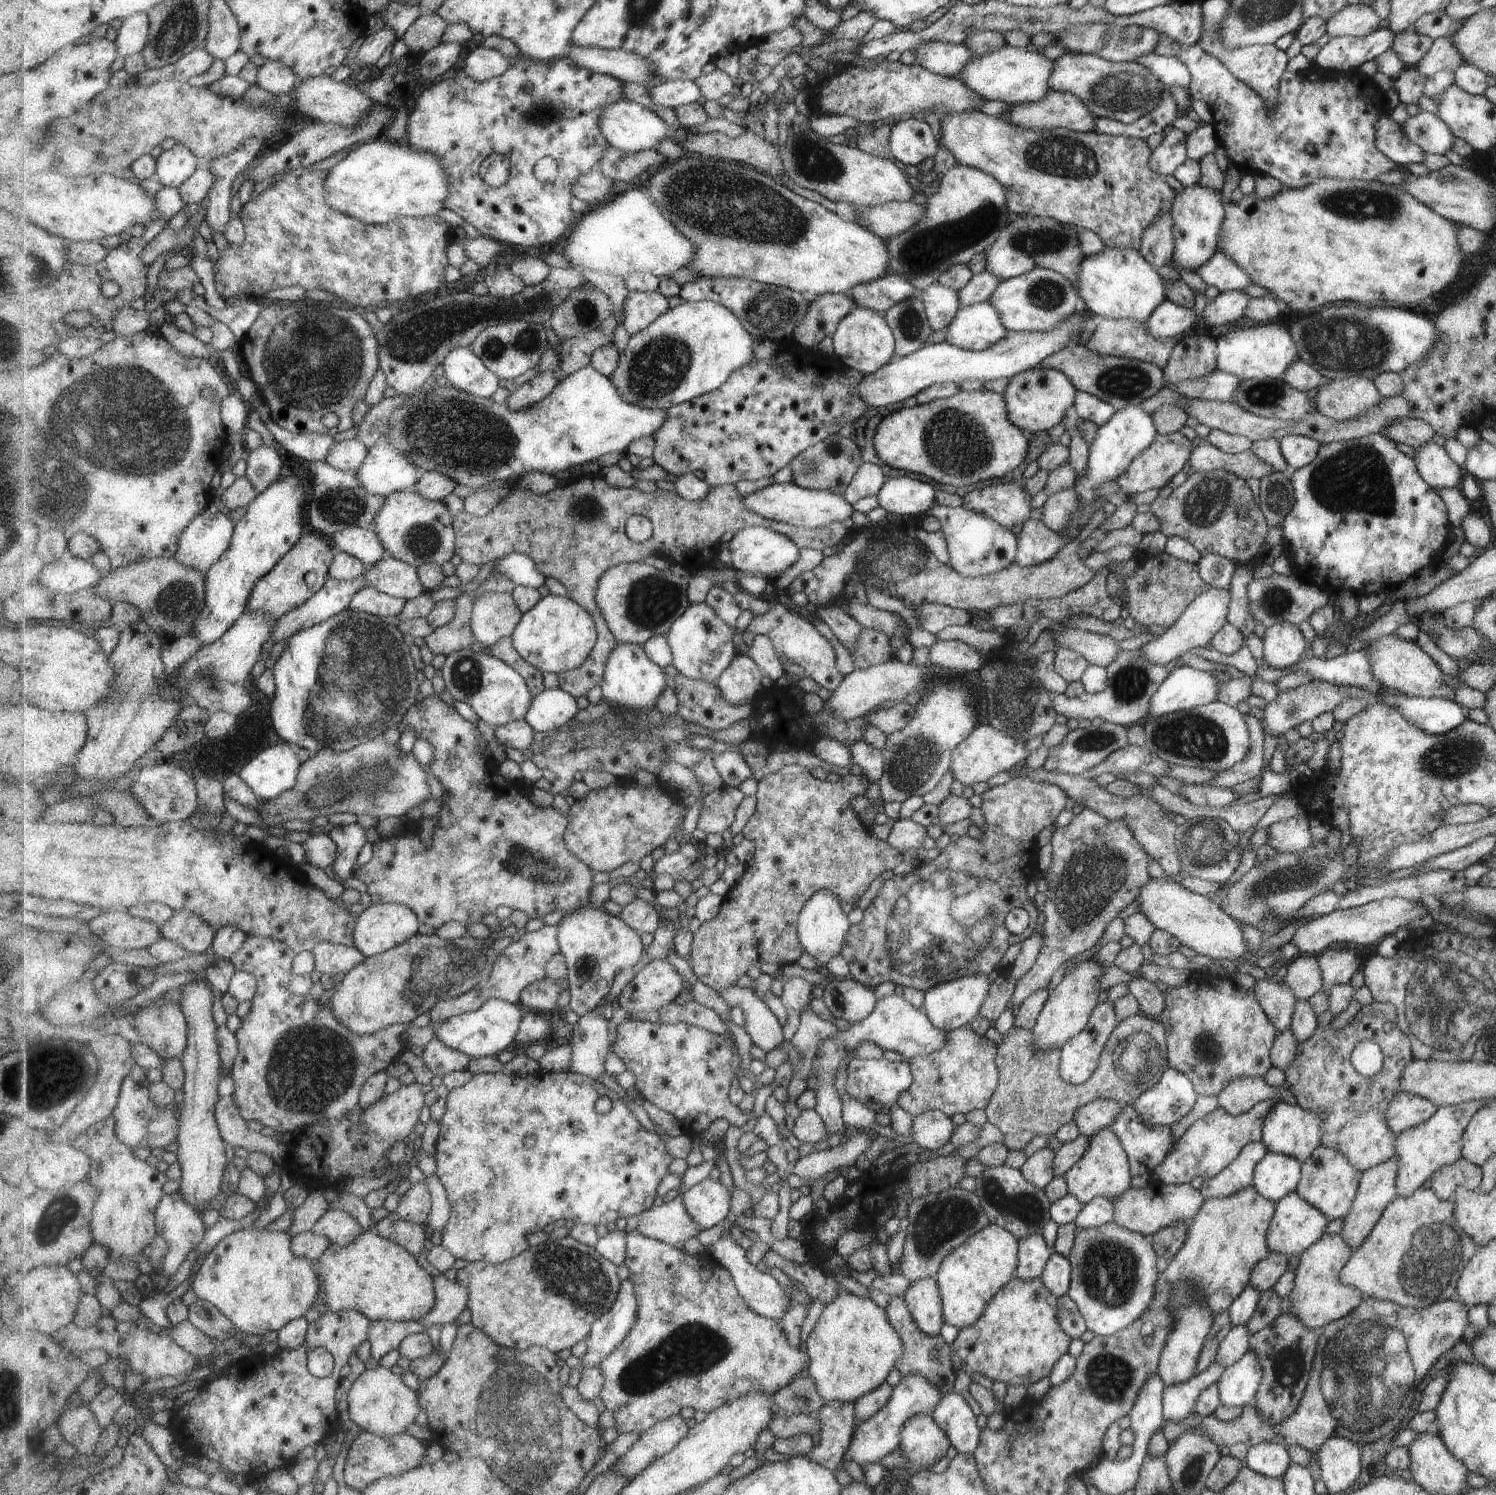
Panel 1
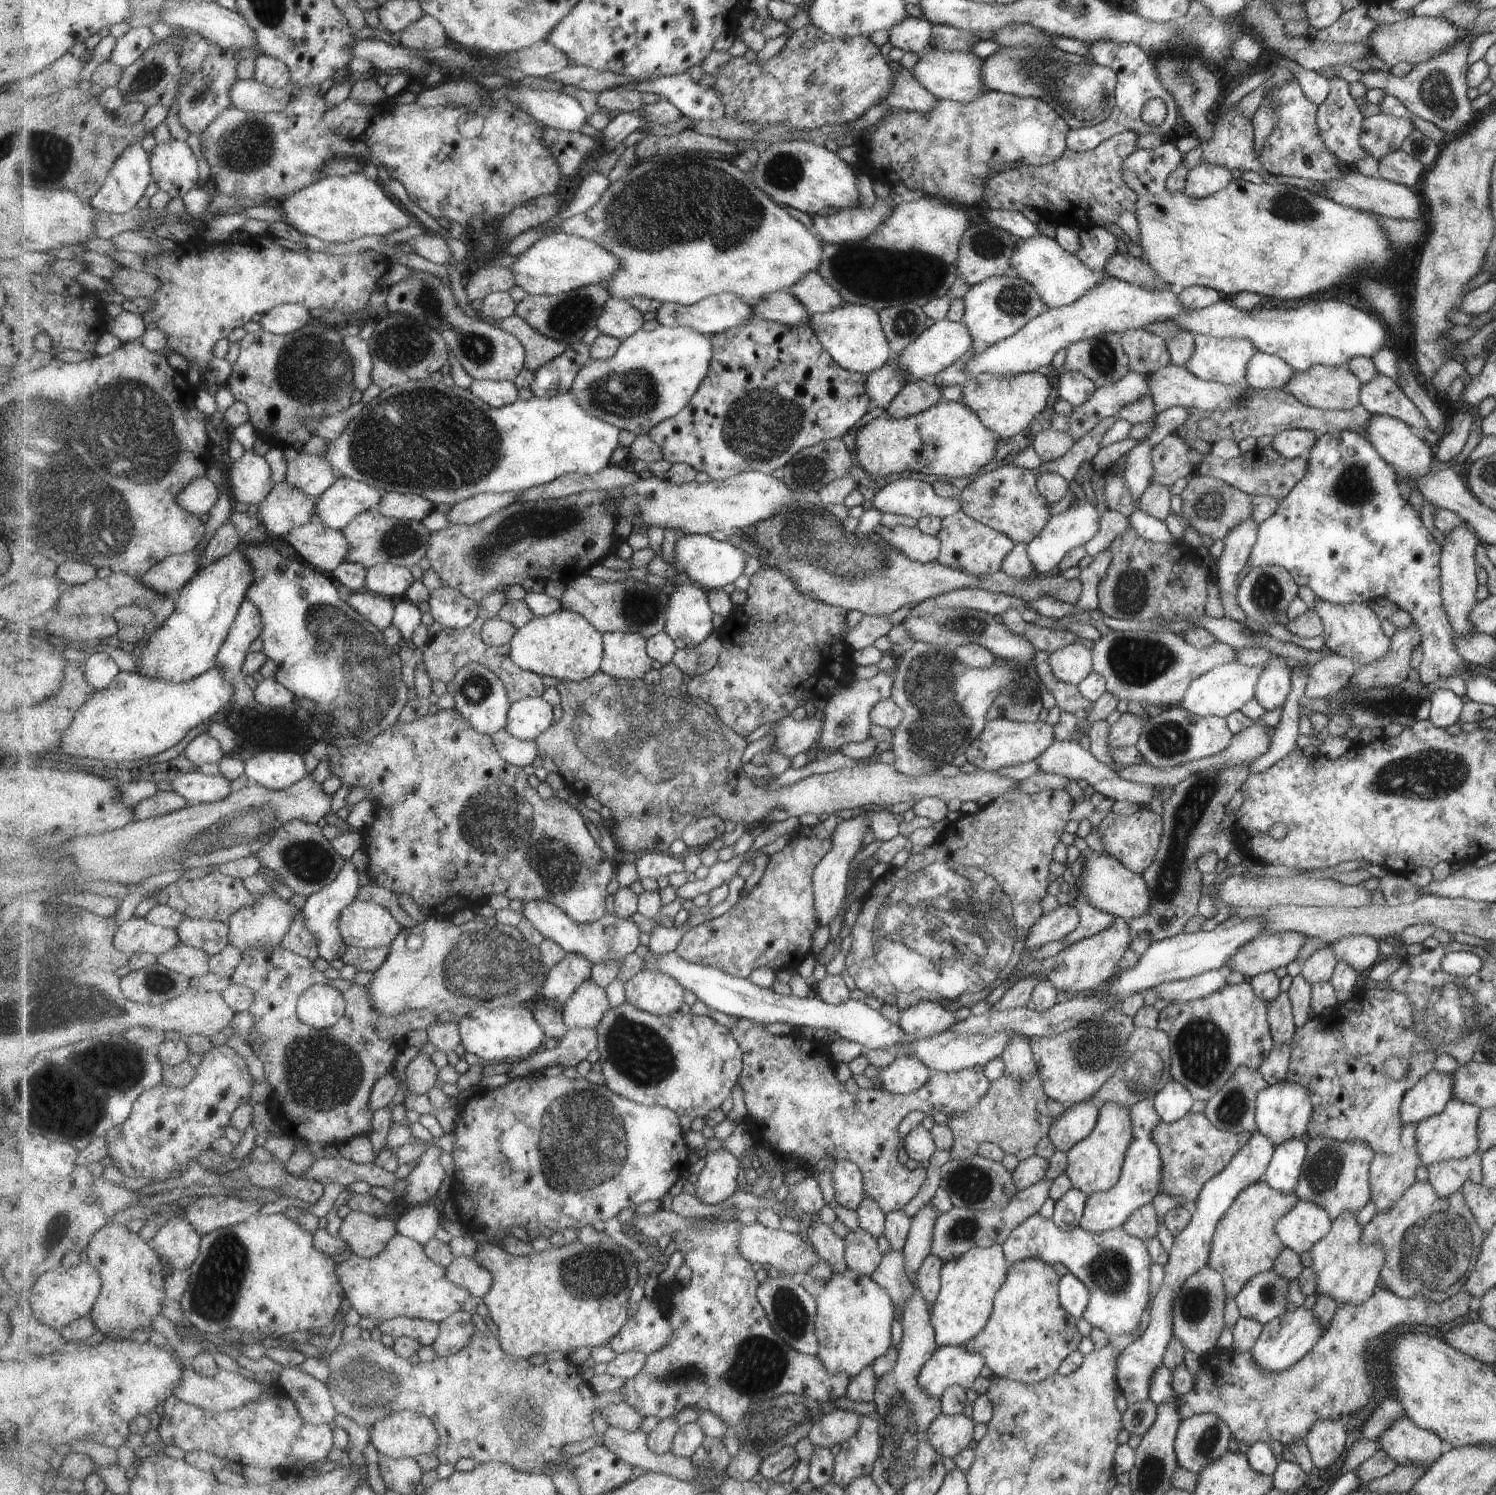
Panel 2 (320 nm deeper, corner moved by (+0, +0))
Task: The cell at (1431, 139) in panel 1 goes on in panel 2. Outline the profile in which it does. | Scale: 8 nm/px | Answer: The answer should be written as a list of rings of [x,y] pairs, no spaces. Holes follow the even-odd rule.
[[[1375,114],[1363,118],[1361,130],[1359,130],[1359,144],[1368,155],[1377,160],[1386,156],[1389,152],[1398,150],[1402,147],[1406,137],[1415,129],[1415,124],[1411,124],[1409,118],[1397,118],[1391,114]]]

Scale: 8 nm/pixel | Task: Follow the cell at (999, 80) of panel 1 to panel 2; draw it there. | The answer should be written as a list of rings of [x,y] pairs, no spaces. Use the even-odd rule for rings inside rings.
[[[933,49],[923,54],[918,62],[910,69],[910,74],[938,100],[967,103],[983,96],[989,88],[983,84],[984,60],[975,54],[961,51],[943,51]]]

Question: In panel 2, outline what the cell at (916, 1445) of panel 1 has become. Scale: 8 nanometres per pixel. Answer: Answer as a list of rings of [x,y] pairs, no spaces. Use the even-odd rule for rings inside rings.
[[[943,1415],[938,1417],[927,1428],[930,1446],[939,1456],[953,1457],[958,1455],[971,1442],[973,1422],[971,1418],[959,1415]]]

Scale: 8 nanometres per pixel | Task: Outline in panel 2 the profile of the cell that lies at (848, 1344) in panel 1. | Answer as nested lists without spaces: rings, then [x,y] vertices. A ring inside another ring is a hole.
[[[850,1269],[841,1274],[832,1274],[829,1280],[824,1282],[822,1290],[816,1296],[818,1310],[815,1332],[820,1346],[817,1356],[823,1362],[827,1372],[834,1374],[843,1372],[849,1378],[853,1378],[890,1350],[889,1326],[893,1318],[893,1306],[891,1306],[893,1298],[885,1292],[886,1290],[875,1284],[869,1275],[857,1274],[856,1271]]]

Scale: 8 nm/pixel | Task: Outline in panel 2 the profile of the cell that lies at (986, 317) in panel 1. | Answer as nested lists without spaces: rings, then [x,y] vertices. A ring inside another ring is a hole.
[[[942,319],[933,322],[913,344],[901,352],[899,358],[892,357],[889,362],[895,366],[895,370],[901,372],[903,378],[909,378],[909,381],[932,379],[937,372],[950,367],[955,360],[962,359],[967,352],[971,352],[974,344],[974,338],[970,336],[970,332],[965,325]]]

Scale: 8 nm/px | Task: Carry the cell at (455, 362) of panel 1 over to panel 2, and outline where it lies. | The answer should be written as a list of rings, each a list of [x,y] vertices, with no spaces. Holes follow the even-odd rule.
[[[475,379],[470,390],[494,408],[507,406],[507,404],[513,404],[513,402],[520,400],[520,389],[515,386],[513,381]]]

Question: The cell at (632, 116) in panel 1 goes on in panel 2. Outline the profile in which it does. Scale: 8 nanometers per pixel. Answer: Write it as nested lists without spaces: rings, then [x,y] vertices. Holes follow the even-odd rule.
[[[516,86],[506,98],[521,106],[525,112],[531,112],[531,116],[535,116],[547,128],[580,132],[583,124],[589,124],[589,114],[581,106],[581,102],[560,91],[545,92]]]

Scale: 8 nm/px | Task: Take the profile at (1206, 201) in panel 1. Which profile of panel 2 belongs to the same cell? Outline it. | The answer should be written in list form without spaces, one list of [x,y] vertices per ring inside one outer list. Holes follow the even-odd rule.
[[[1201,162],[1186,172],[1182,192],[1191,198],[1203,198],[1214,195],[1215,192],[1222,190],[1230,183],[1229,169]]]

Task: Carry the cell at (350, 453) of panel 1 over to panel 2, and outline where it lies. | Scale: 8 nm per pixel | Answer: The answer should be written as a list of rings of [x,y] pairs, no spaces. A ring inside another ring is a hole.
[[[295,452],[297,458],[289,459],[289,470],[287,470],[287,482],[291,486],[301,488],[309,496],[321,498],[340,475],[333,464],[323,454],[306,454]]]

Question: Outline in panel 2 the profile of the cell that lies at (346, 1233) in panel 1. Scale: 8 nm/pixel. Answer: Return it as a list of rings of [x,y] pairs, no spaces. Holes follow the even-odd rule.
[[[351,1211],[342,1219],[339,1237],[347,1242],[352,1253],[373,1258],[383,1252],[391,1236],[397,1234],[398,1219],[395,1215],[379,1217]]]

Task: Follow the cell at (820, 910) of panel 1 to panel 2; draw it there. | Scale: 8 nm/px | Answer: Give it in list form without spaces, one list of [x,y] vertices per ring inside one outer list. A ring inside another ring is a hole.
[[[863,813],[851,816],[849,820],[838,819],[837,826],[830,837],[833,847],[826,853],[825,859],[814,873],[815,916],[819,926],[829,926],[829,920],[837,914],[841,902],[844,902],[847,864],[861,850],[861,840],[867,830],[869,830],[869,818]]]

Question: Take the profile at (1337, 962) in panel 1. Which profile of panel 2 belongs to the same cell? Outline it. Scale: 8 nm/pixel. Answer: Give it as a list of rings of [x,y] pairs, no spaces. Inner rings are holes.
[[[1350,935],[1331,943],[1330,947],[1336,961],[1349,964],[1355,972],[1365,970],[1377,962],[1380,956],[1377,950],[1377,940],[1368,935]]]

